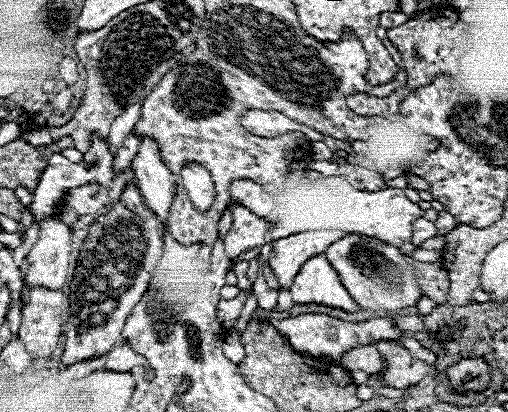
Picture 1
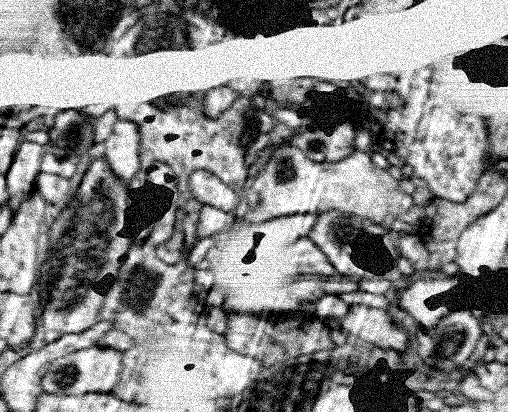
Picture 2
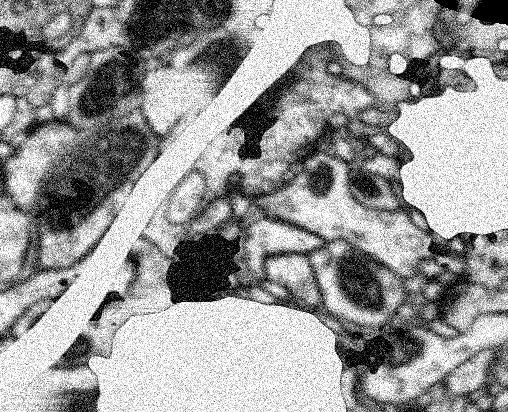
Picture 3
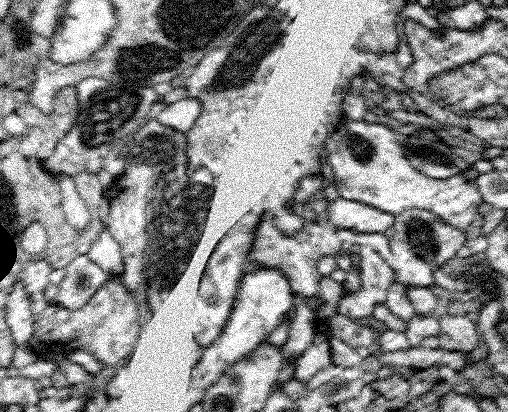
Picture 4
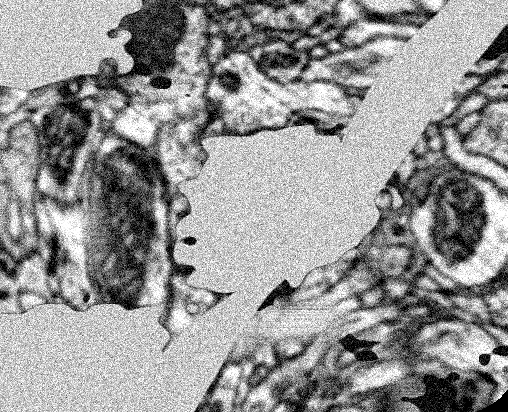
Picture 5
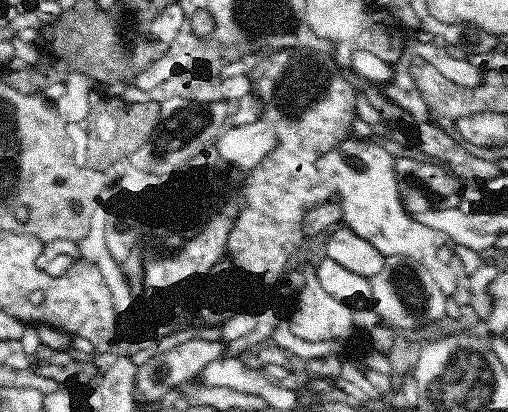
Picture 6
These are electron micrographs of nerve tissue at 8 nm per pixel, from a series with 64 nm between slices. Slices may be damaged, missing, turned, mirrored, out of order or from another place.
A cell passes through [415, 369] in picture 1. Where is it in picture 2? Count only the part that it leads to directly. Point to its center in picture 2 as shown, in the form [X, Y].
[371, 324]

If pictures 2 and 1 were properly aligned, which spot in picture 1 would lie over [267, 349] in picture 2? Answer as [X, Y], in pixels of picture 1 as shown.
[285, 399]

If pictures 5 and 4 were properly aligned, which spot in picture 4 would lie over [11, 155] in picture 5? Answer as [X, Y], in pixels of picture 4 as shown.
[47, 112]

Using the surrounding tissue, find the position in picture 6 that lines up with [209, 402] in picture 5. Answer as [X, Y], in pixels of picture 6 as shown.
[156, 359]

